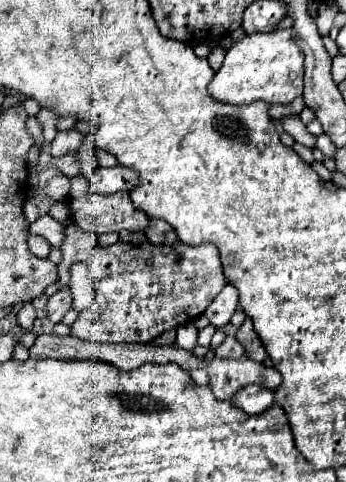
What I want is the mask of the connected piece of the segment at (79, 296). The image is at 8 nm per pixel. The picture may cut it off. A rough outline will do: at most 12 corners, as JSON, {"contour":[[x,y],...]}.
{"contour":[[84,262],[70,268],[72,308],[84,310],[84,300],[94,300]]}

